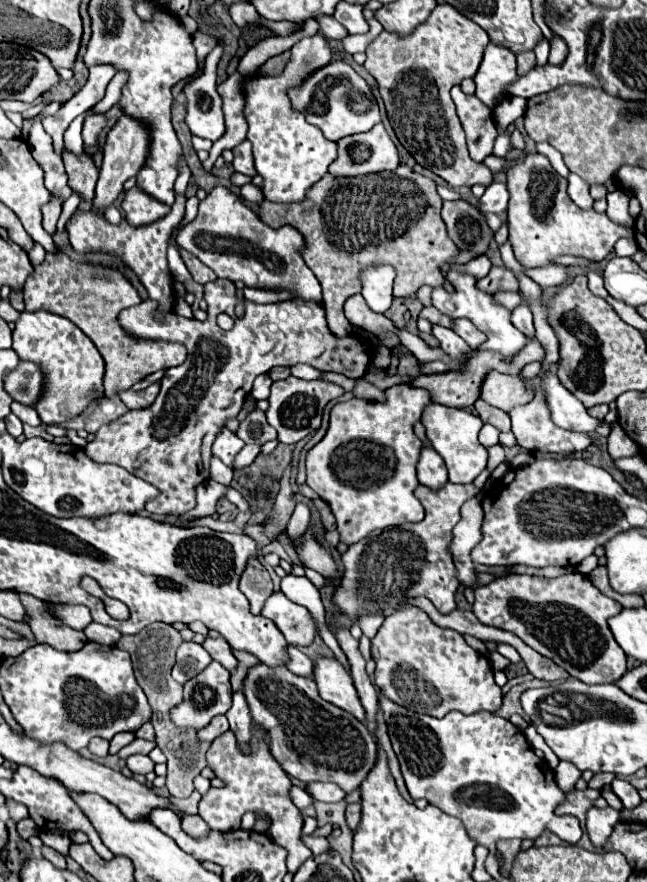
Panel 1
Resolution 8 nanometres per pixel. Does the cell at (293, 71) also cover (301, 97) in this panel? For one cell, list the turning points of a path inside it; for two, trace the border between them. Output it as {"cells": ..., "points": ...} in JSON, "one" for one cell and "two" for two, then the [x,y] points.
{"cells":"two","points":[[314,72],[311,73],[310,77],[307,77],[306,81],[303,81],[302,85],[288,92],[295,111],[302,111],[305,117]]}

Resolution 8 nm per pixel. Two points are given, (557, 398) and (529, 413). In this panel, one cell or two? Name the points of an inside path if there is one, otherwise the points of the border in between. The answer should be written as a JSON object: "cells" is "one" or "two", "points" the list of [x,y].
{"cells":"two","points":[[540,388],[545,393],[547,407],[550,409],[552,420],[556,426],[561,426],[564,430],[590,435]]}

